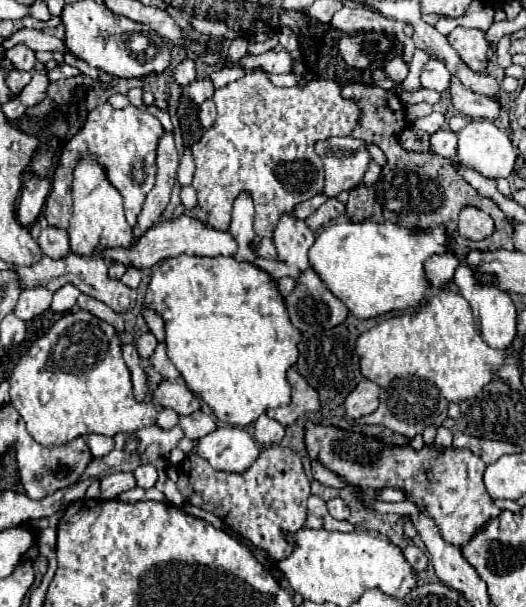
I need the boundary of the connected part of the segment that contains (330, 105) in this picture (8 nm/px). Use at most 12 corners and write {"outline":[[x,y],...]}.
{"outline":[[264,71],[214,91],[192,187],[228,231],[248,191],[254,231],[322,193],[314,145],[360,119],[330,79]]}

